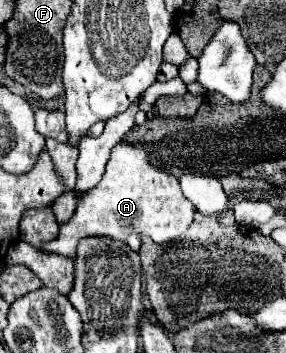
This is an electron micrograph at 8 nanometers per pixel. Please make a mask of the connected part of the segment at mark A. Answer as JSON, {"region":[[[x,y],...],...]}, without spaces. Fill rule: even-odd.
{"region":[[[120,142],[112,150],[102,180],[92,190],[82,194],[74,210],[74,216],[68,222],[60,224],[60,232],[54,238],[54,242],[44,244],[40,250],[76,258],[78,242],[86,236],[108,236],[118,242],[126,242],[126,238],[132,232],[148,236],[156,244],[166,244],[178,238],[182,232],[186,232],[192,220],[194,220],[194,206],[180,192],[178,180],[170,176],[168,182],[168,174],[160,172],[150,164],[144,146]]]}

